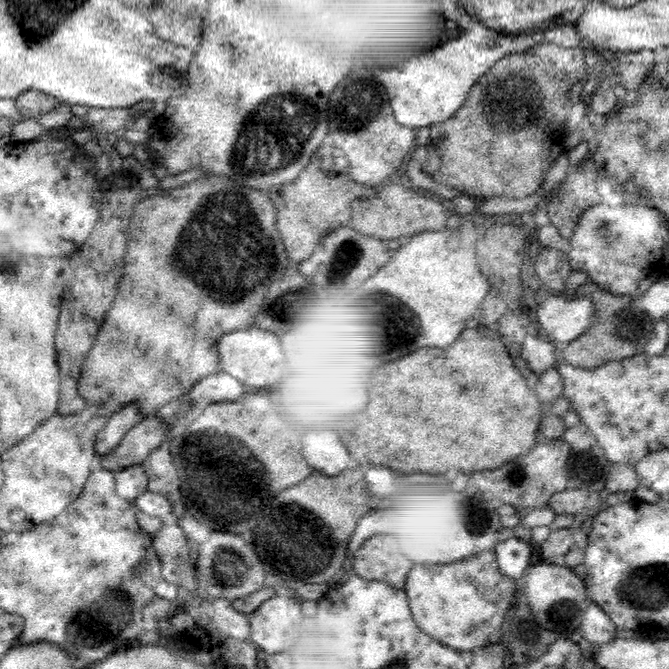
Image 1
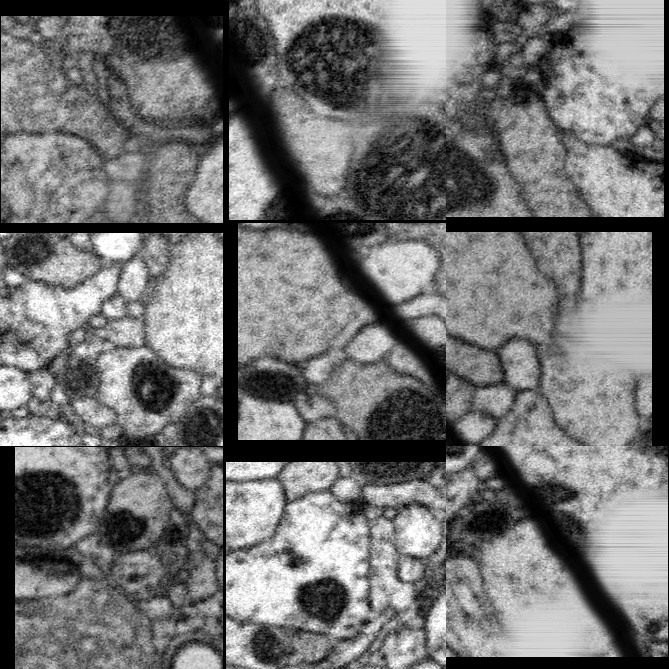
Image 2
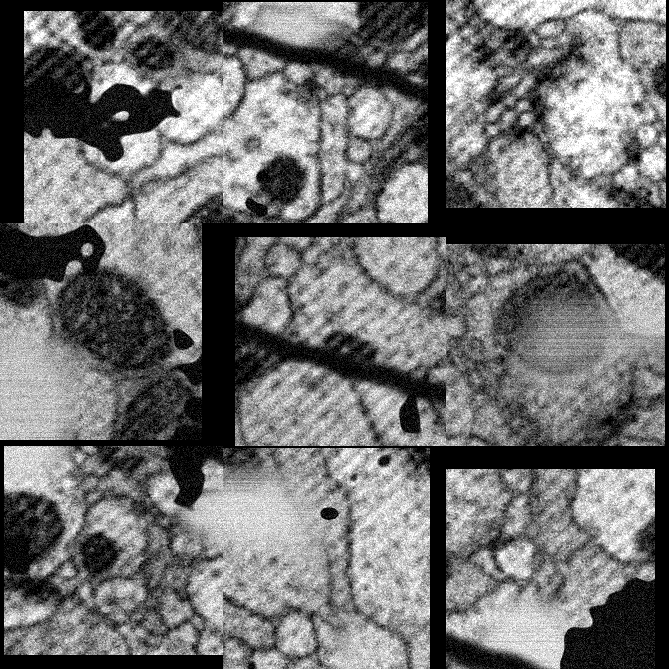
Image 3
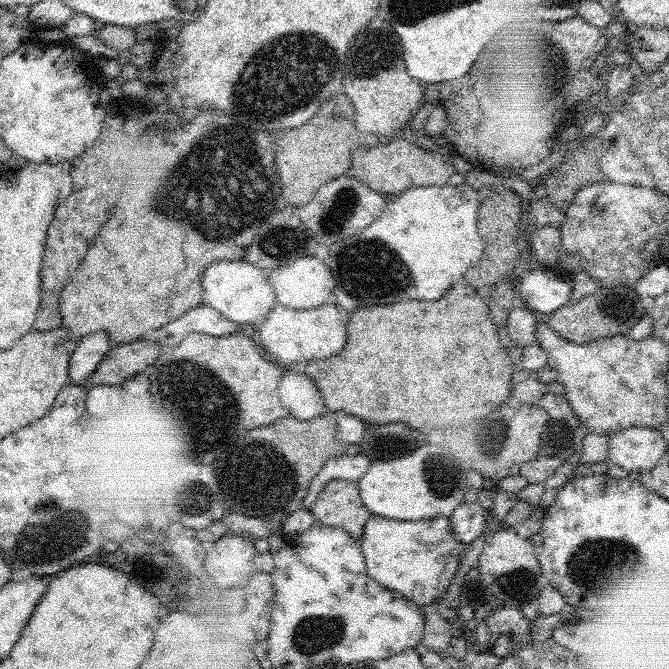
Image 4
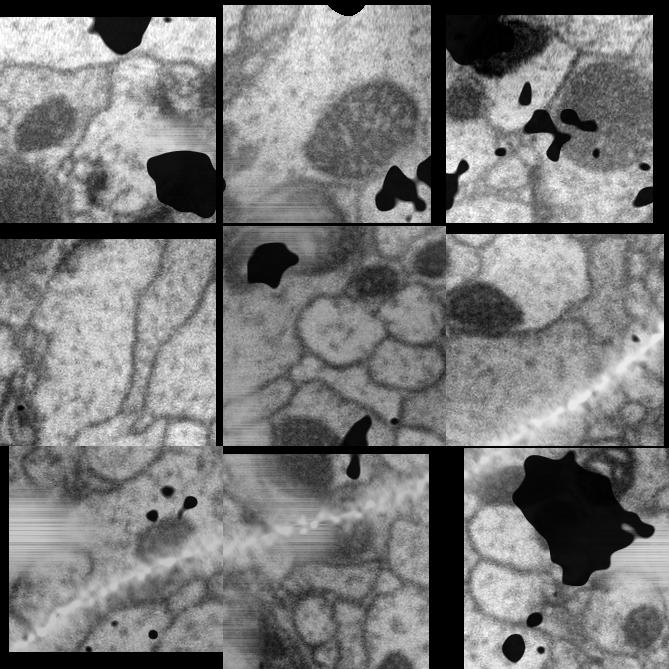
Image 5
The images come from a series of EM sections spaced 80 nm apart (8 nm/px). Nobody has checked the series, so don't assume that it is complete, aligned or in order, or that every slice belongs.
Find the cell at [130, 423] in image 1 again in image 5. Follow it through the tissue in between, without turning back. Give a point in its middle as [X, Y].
[184, 437]

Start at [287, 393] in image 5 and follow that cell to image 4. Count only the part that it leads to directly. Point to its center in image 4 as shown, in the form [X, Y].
[122, 361]

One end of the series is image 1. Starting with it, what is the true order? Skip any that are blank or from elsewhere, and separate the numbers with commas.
1, 4, 2, 3, 5

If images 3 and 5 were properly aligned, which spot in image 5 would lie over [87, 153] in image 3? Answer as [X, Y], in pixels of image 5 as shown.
[444, 375]

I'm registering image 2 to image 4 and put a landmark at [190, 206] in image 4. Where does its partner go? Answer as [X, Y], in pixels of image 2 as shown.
[443, 190]

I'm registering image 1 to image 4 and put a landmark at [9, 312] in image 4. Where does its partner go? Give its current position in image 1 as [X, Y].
[26, 406]

